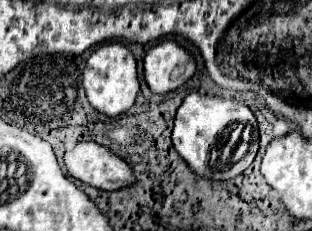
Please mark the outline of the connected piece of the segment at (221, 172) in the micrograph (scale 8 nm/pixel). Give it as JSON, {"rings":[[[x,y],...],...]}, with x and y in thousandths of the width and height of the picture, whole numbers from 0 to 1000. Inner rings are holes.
{"rings":[[[609,398],[564,485],[551,615],[564,658],[603,701],[622,753],[673,779],[731,779],[776,753],[814,701],[827,658],[827,537],[808,476],[763,433],[641,416],[635,398]],[[782,571],[795,641],[776,684],[750,693],[750,658],[776,623]]]}

